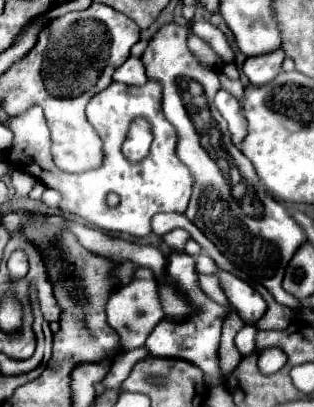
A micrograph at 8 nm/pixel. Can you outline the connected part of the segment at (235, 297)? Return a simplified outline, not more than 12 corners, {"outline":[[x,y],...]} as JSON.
{"outline":[[219,272],[223,292],[245,324],[267,310],[261,294],[231,272]]}

